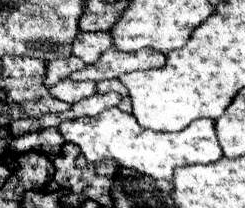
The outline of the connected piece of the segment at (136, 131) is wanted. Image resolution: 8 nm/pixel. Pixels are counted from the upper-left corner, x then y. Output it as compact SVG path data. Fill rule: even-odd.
M110 107L98 113L96 117L66 119L56 129L58 133L62 133L64 141L76 143L88 161L114 161L116 165L136 169L152 179L170 181L172 171L178 165L208 165L222 157L222 149L218 149L218 139L214 137L212 119L192 121L186 129L178 133L154 133L136 125L132 113L124 113L118 107Z

